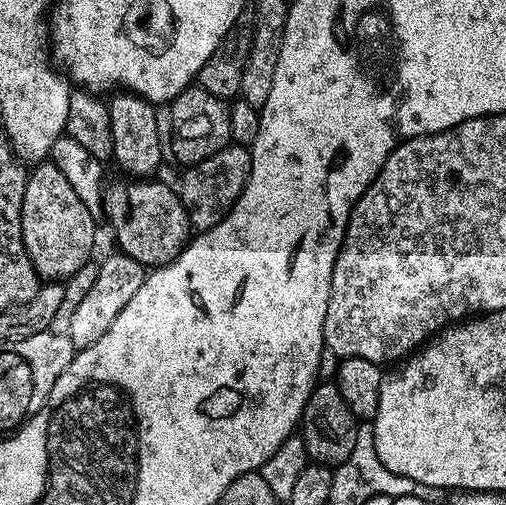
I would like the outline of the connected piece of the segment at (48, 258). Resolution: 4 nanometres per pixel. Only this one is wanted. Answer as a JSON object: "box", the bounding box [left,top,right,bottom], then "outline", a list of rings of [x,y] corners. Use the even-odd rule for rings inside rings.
{"box":[21,162,96,282],"outline":[[[40,162],[27,173],[27,185],[21,202],[21,234],[25,250],[35,272],[44,281],[63,282],[92,259],[96,217],[77,198],[69,178],[50,162]]]}

